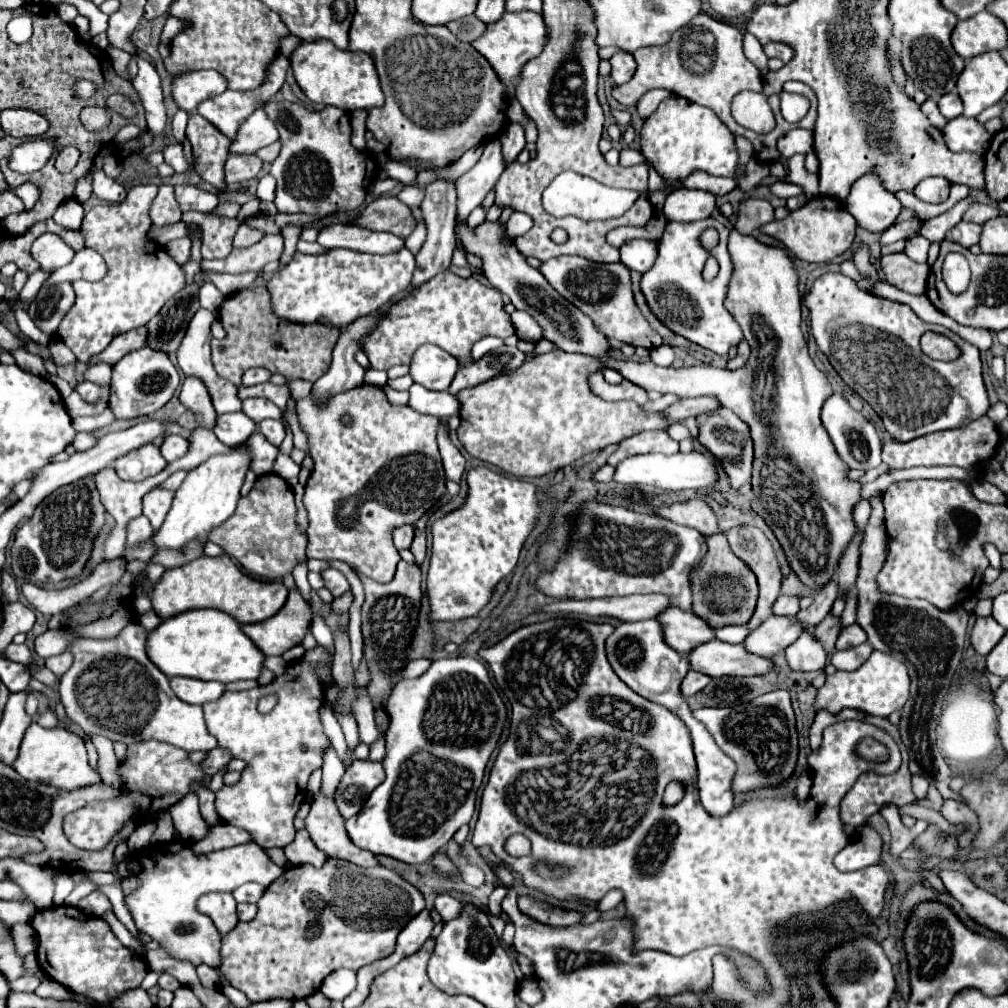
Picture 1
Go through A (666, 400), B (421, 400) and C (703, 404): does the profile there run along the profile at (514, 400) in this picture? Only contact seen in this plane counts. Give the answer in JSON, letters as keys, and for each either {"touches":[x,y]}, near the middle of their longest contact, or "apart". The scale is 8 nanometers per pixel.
{"A":{"touches":[650,411]},"B":{"touches":[459,404]},"C":{"touches":[667,418]}}

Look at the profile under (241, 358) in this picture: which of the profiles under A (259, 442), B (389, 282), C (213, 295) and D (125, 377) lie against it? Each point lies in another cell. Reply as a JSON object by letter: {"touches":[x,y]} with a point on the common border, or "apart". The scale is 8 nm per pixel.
{"A":"apart","B":{"touches":[292,321]},"C":{"touches":[220,307]},"D":"apart"}

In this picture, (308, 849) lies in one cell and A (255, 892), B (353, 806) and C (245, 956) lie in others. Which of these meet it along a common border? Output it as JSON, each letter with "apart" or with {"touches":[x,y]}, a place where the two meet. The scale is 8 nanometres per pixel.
{"A":"apart","B":"apart","C":{"touches":[311,864]}}

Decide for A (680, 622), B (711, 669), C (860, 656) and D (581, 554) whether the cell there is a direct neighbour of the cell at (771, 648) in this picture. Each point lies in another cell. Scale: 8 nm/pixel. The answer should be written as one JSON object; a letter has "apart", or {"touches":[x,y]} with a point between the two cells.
{"A":"apart","B":{"touches":[754,653]},"C":"apart","D":"apart"}

